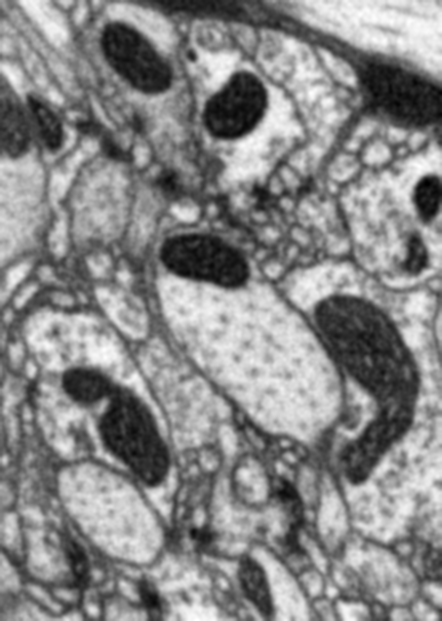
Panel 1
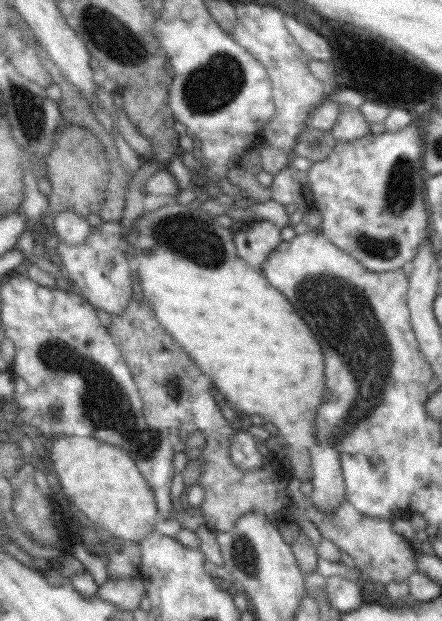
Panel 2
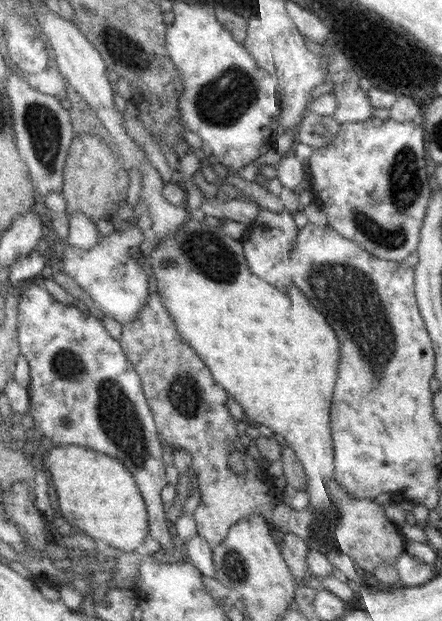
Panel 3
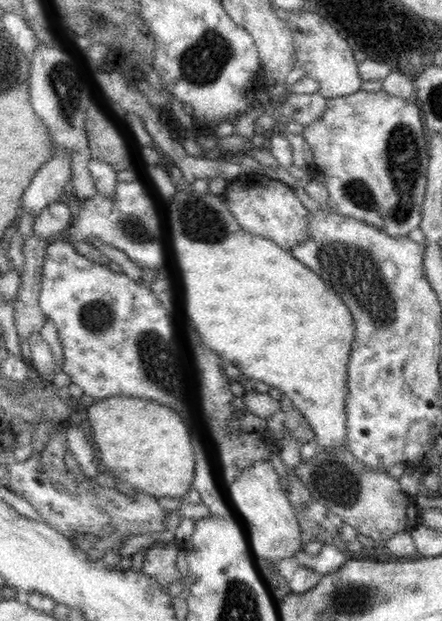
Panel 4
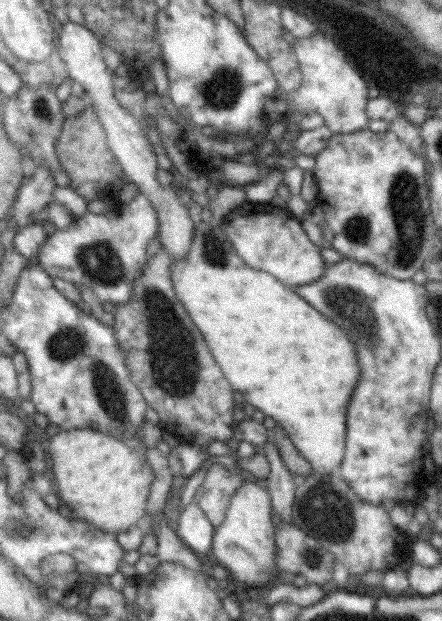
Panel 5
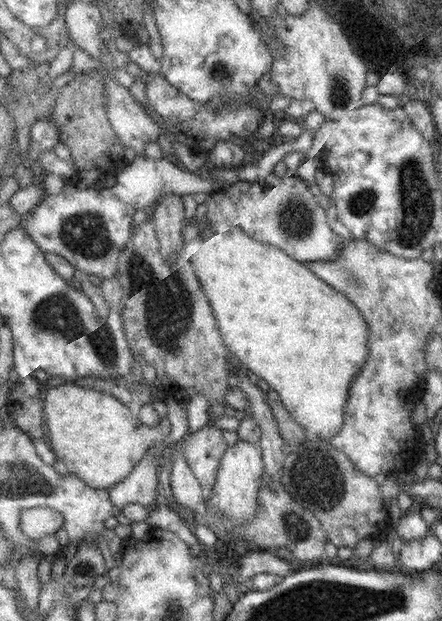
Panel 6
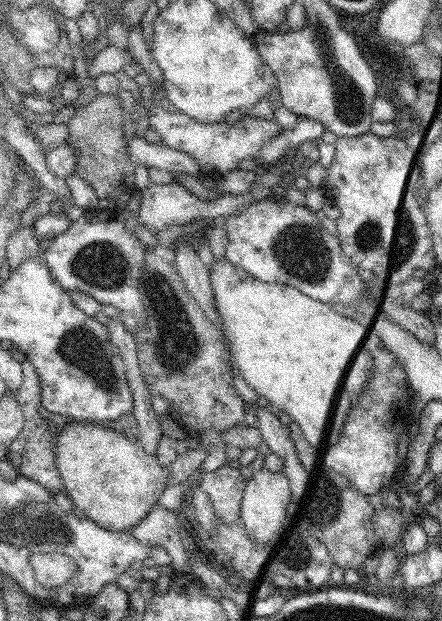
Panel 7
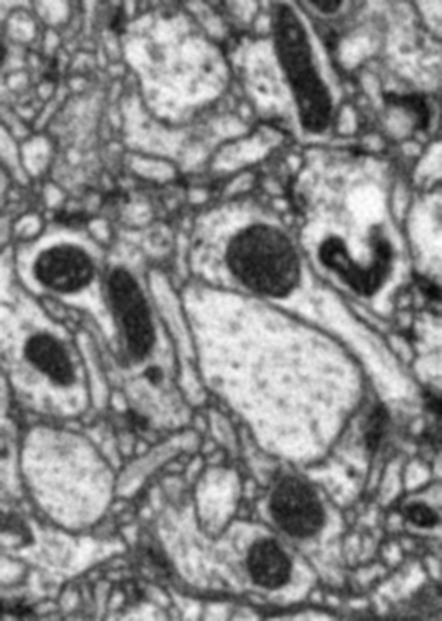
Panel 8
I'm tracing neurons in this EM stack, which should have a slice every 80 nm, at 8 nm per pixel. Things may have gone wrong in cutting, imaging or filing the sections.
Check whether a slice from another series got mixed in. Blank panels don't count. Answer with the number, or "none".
none

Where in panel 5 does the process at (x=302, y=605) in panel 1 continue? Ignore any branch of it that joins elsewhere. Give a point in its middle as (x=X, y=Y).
(x=245, y=544)

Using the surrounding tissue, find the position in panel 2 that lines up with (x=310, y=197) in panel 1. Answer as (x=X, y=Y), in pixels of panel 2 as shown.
(x=287, y=174)

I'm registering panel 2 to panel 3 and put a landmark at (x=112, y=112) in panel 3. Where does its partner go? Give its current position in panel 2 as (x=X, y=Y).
(x=99, y=99)

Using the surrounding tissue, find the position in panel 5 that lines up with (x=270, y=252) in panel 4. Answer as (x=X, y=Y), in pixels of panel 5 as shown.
(x=270, y=285)

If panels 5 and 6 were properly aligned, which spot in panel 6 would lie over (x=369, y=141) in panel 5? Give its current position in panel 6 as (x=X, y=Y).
(x=381, y=116)

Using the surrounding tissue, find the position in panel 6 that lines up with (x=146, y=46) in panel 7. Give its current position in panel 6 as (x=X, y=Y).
(x=143, y=19)

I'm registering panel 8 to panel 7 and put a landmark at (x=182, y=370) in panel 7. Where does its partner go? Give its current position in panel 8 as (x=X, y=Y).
(x=142, y=374)

